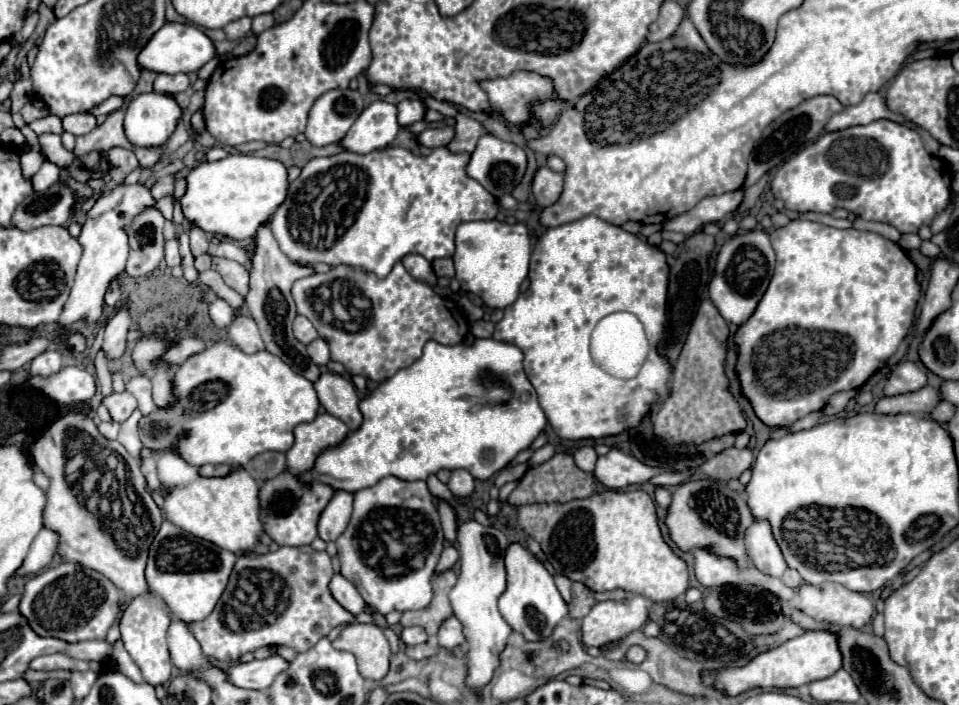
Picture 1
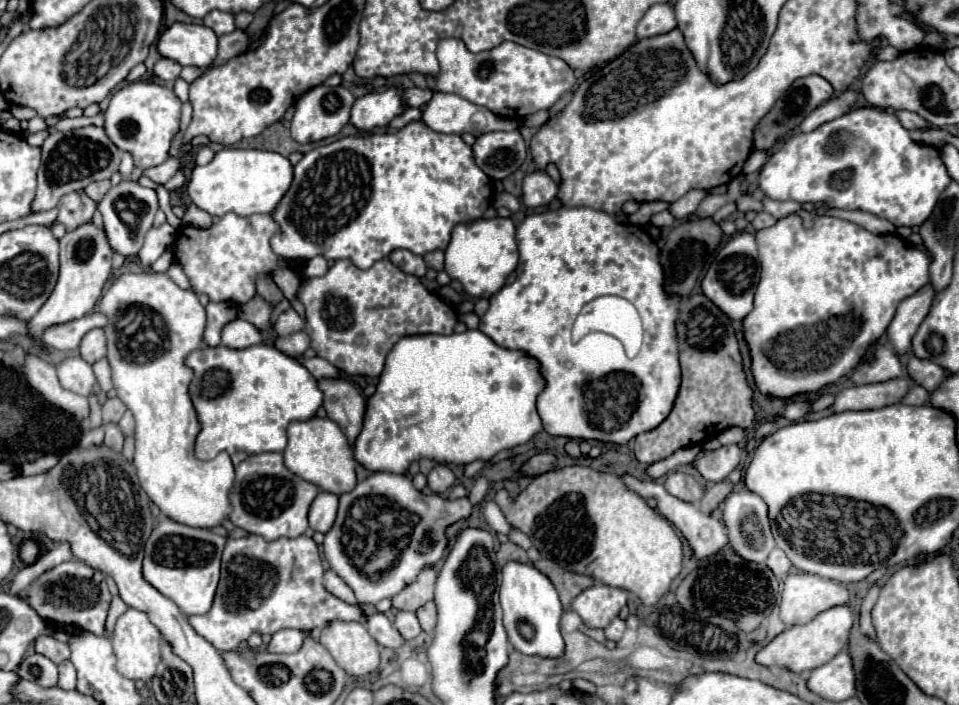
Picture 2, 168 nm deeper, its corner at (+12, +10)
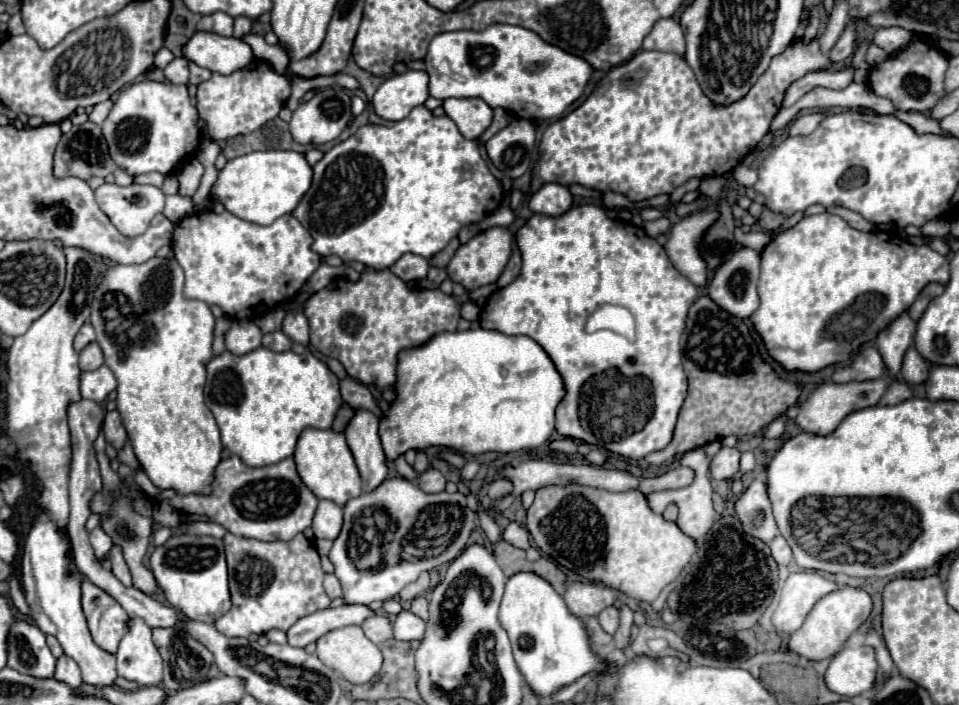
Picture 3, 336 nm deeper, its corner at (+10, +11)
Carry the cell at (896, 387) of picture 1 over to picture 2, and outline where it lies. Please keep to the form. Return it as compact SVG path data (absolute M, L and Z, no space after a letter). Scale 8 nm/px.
M880 345L874 351L874 359L870 363L866 363L866 367L862 363L852 371L850 381L854 385L864 385L864 383L888 381L888 379L894 379L900 375L902 375L902 363L900 363L898 355L890 347Z

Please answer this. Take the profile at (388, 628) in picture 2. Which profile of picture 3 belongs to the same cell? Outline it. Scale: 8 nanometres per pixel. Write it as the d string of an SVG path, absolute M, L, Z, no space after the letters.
M374 614L374 616L366 618L362 622L362 630L374 644L380 644L380 642L392 638L392 622L384 614Z

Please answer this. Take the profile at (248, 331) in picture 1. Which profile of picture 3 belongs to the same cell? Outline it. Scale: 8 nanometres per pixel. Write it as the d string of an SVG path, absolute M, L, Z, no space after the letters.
M236 320L226 334L226 350L232 354L248 354L262 346L262 330L252 320Z

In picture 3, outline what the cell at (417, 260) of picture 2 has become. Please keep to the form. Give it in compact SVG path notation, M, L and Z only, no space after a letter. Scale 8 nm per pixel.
M404 254L398 262L394 262L390 266L390 272L398 274L398 278L406 280L406 282L412 282L412 280L420 280L426 276L428 272L428 260L422 258L422 256L416 256L416 254Z

